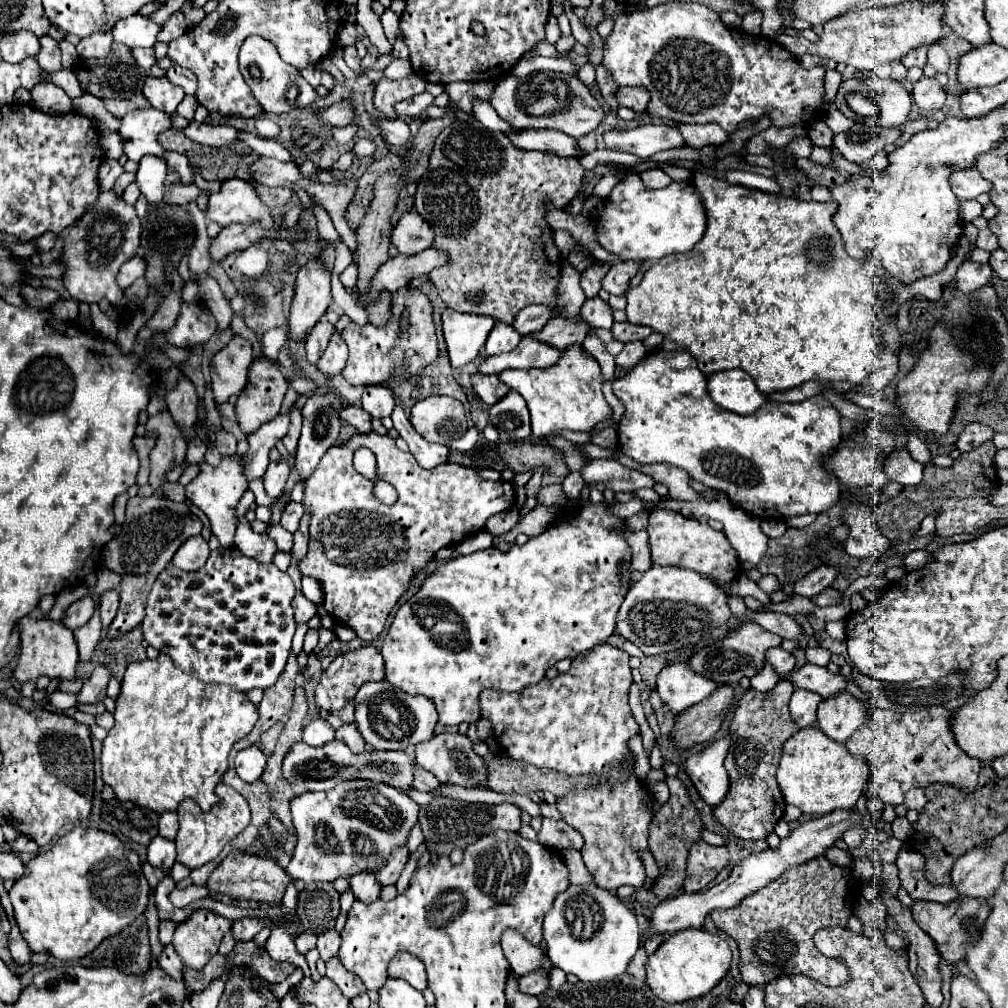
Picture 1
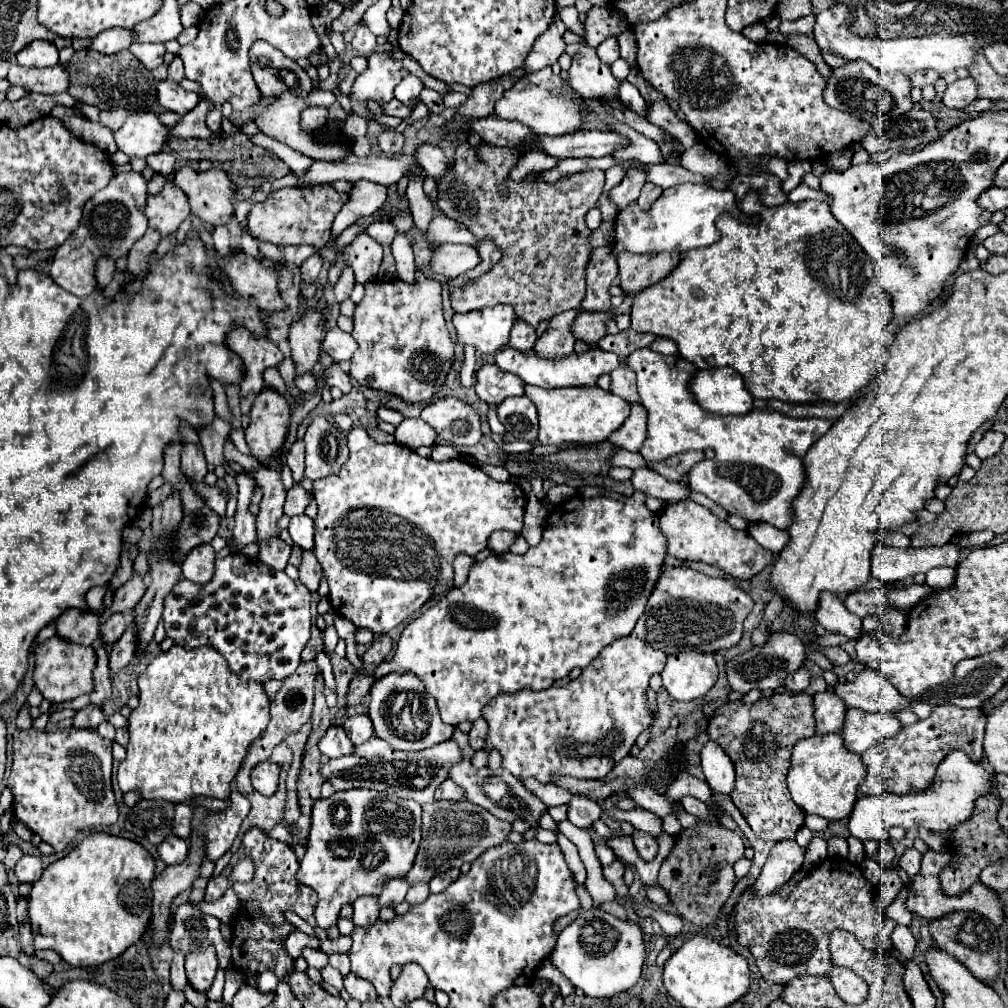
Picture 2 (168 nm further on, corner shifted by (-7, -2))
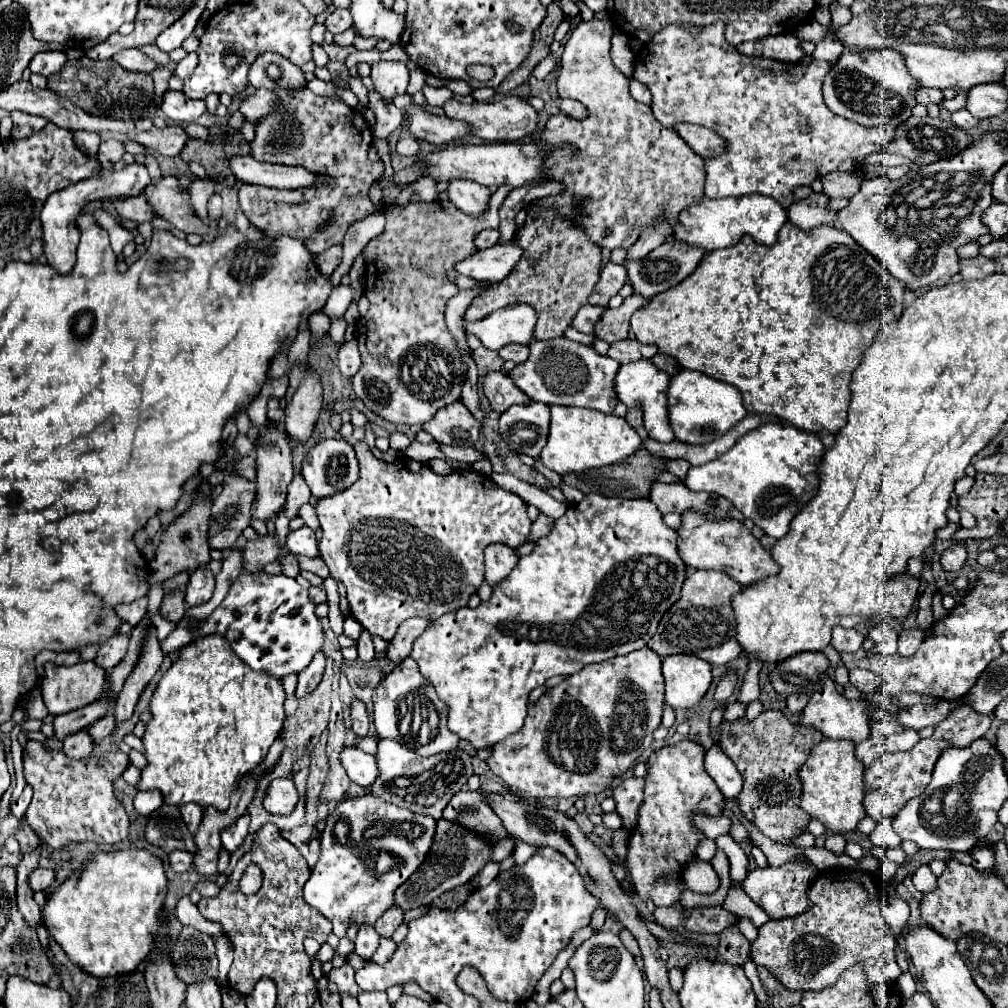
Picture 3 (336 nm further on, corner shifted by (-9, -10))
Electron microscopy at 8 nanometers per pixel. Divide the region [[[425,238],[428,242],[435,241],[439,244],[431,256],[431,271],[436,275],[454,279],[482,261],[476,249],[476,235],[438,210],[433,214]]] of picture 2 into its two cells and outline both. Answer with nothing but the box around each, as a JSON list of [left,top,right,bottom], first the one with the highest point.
[[425,210,477,247],[431,244,480,279]]

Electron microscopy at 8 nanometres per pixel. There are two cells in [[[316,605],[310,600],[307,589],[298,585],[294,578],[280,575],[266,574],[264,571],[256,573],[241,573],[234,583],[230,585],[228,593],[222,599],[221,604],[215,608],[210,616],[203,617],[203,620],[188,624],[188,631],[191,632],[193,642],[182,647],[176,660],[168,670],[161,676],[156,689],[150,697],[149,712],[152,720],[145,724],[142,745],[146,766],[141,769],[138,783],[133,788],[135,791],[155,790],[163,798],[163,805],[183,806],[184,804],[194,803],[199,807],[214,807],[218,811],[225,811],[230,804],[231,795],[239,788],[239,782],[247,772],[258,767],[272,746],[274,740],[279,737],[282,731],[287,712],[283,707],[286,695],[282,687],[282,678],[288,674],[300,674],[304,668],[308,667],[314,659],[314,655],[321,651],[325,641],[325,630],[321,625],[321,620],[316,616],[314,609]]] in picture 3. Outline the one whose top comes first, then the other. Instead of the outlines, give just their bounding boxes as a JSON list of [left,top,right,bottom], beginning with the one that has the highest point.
[[188,571,325,680],[133,636,288,811]]

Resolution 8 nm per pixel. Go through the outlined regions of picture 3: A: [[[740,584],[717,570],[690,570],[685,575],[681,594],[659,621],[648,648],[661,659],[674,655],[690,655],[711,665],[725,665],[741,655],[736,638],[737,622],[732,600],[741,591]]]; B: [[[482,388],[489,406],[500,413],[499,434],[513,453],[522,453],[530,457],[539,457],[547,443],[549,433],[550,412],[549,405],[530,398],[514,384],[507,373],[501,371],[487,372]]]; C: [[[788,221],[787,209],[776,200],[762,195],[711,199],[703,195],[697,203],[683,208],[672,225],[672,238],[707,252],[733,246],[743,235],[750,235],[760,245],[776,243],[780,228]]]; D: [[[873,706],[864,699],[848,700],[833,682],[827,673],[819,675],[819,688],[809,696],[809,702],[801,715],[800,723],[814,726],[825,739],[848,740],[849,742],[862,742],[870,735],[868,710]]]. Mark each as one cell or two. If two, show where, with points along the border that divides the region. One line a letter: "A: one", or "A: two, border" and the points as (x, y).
A: one
B: two, border (531, 401), (525, 404), (510, 405), (500, 414)
C: one
D: one

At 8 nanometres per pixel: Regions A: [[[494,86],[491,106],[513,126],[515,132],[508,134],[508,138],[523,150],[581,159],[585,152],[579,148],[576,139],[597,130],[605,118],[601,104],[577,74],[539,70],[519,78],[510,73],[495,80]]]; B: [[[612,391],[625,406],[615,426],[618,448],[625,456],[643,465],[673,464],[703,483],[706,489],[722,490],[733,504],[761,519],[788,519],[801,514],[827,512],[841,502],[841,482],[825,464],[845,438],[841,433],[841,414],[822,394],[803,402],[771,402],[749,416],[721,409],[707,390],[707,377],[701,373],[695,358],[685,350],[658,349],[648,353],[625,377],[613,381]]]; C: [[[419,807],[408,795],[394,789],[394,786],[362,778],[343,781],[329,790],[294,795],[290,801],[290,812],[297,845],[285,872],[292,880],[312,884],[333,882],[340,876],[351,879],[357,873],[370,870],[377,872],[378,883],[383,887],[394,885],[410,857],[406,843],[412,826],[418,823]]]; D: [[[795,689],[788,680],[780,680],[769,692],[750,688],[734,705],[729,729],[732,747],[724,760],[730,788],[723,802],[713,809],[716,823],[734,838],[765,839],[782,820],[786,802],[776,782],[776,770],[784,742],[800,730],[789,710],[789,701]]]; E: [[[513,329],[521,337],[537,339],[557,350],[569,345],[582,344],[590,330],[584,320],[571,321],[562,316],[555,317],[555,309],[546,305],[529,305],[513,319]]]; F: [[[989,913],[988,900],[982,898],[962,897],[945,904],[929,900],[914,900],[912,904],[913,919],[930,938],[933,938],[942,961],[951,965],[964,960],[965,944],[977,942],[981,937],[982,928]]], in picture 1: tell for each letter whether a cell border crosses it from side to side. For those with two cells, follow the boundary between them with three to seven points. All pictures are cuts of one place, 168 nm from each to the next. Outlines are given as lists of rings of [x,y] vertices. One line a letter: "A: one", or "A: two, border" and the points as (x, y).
A: two, border (515, 131), (526, 128), (552, 128), (567, 133), (575, 139)
B: one
C: two, border (405, 845), (396, 846), (377, 872)
D: one
E: two, border (554, 317), (543, 327), (530, 333), (528, 336)
F: one

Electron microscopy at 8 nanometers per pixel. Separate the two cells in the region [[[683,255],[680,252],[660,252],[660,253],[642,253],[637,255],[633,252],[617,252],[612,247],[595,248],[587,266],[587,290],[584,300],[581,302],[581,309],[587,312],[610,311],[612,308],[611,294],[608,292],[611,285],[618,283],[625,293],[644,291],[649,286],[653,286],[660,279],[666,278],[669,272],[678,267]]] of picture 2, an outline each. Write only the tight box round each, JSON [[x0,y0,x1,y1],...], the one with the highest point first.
[[581,247,619,312],[615,251,683,293]]

